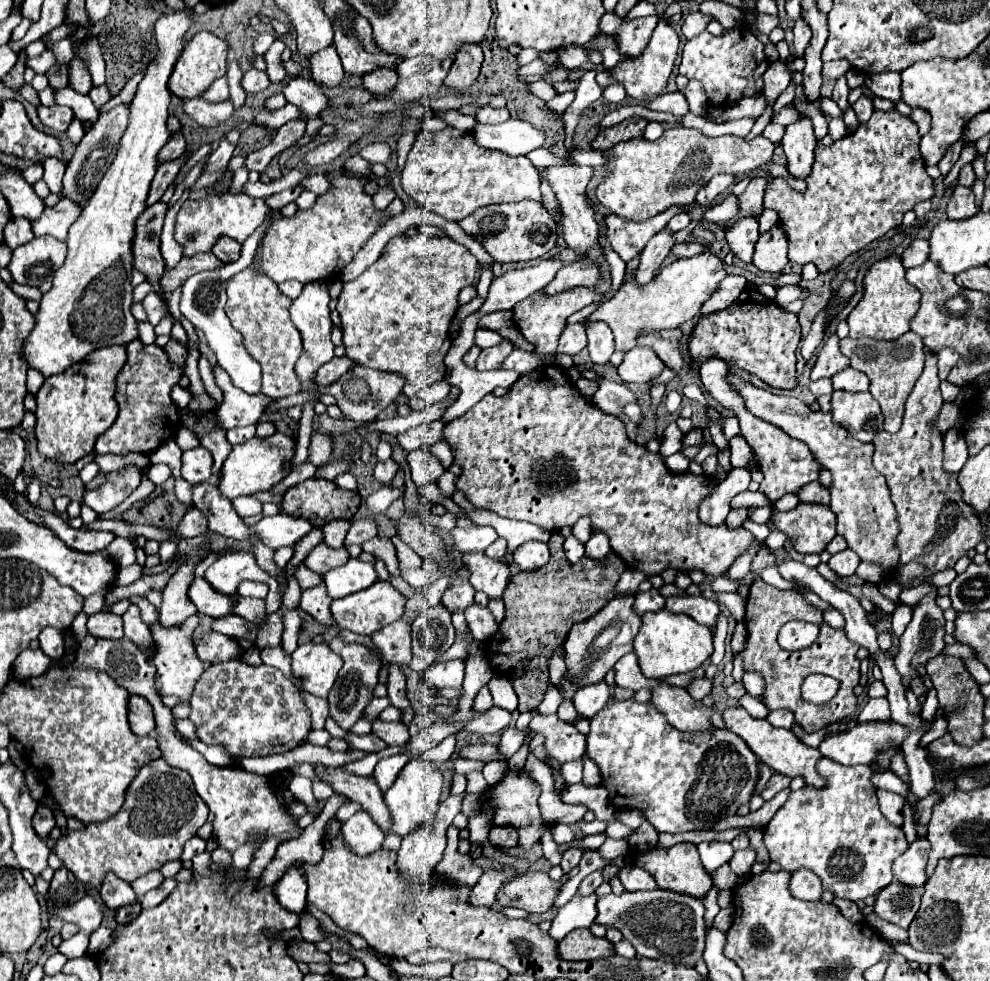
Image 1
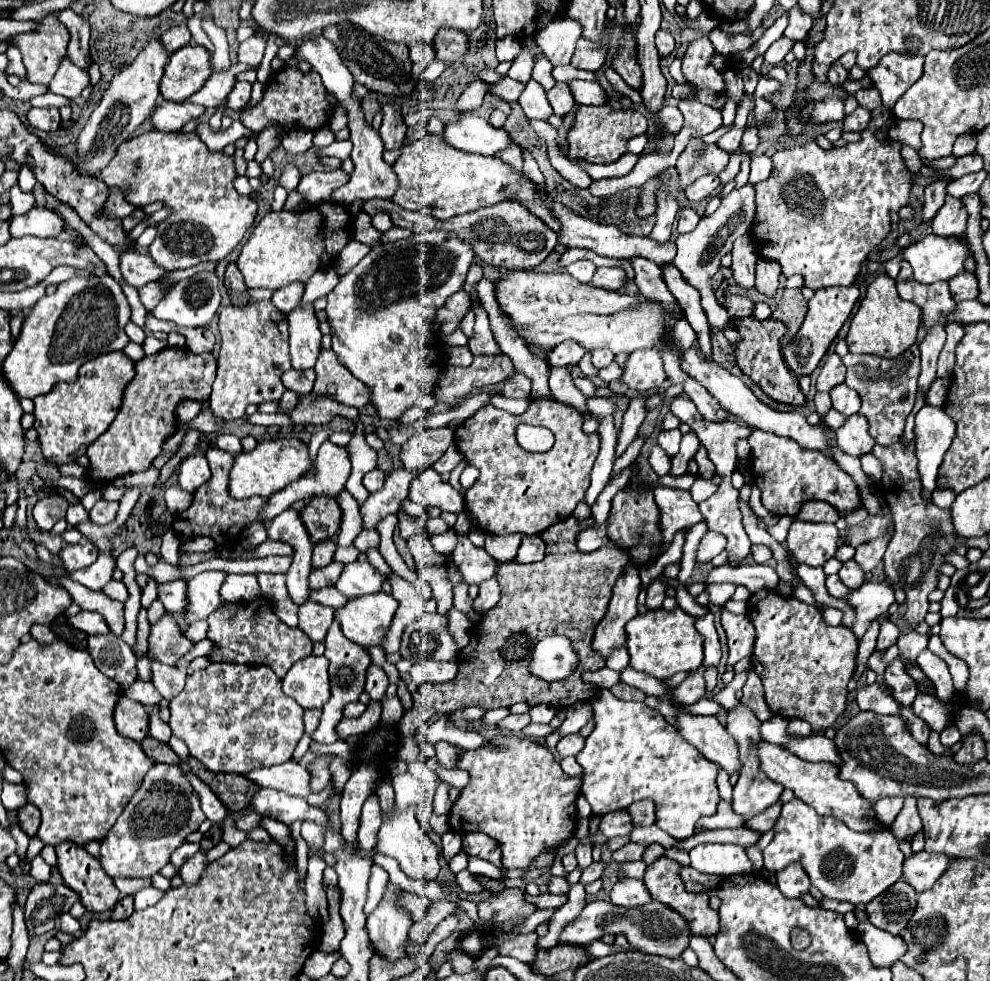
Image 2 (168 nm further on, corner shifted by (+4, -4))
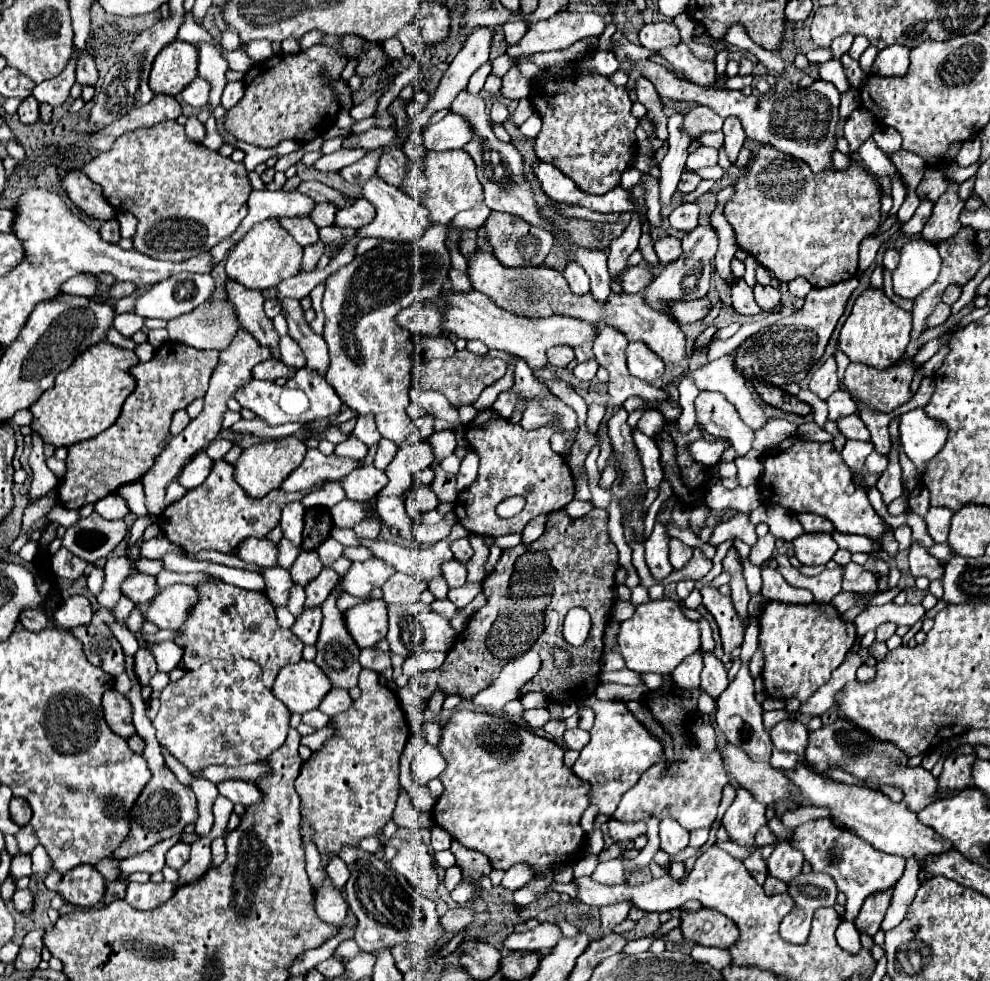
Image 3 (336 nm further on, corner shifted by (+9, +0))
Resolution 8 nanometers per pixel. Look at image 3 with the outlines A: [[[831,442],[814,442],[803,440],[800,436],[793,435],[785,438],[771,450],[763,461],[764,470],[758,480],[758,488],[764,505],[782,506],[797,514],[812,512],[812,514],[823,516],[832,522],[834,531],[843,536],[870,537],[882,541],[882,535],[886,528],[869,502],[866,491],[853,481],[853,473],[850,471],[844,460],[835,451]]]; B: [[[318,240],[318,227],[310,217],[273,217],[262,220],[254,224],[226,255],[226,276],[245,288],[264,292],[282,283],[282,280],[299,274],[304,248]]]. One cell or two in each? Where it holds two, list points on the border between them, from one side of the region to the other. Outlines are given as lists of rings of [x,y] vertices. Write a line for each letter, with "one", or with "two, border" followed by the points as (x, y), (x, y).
A: one
B: two, border (280, 218), (281, 225), (303, 248)

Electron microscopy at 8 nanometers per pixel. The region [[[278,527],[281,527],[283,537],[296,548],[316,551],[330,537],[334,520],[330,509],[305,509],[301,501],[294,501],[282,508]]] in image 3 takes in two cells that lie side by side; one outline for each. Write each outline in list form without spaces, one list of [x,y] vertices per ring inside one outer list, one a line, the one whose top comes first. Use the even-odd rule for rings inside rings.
[[[301,501],[289,502],[282,508],[278,524],[278,527],[281,527],[283,537],[298,549],[301,549],[303,539],[305,511]]]
[[[320,507],[306,509],[301,549],[316,551],[325,542],[327,537],[330,537],[333,527],[334,520],[330,509]]]

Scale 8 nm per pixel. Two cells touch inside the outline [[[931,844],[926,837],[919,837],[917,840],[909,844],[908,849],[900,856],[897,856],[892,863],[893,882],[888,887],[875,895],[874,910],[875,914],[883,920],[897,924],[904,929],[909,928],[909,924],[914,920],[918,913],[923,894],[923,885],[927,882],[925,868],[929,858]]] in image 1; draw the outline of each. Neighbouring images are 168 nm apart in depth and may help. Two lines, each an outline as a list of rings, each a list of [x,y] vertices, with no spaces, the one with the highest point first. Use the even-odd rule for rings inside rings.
[[[919,837],[909,844],[908,849],[897,856],[892,863],[893,878],[905,887],[923,887],[927,882],[925,868],[929,858],[931,844],[926,837]]]
[[[894,879],[875,895],[875,914],[891,924],[908,929],[918,913],[922,894],[923,887],[905,887]]]

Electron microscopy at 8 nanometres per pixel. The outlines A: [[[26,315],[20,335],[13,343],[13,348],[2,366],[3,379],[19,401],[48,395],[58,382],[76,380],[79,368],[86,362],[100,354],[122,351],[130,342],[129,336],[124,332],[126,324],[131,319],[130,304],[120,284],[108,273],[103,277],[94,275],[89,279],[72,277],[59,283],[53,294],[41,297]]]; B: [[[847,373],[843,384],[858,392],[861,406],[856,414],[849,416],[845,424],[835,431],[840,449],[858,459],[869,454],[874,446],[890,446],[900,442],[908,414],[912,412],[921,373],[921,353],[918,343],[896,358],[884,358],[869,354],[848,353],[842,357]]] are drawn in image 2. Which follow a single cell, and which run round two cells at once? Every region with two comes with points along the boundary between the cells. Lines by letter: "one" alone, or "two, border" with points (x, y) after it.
A: one
B: two, border (856, 413), (866, 421), (868, 434), (876, 443)

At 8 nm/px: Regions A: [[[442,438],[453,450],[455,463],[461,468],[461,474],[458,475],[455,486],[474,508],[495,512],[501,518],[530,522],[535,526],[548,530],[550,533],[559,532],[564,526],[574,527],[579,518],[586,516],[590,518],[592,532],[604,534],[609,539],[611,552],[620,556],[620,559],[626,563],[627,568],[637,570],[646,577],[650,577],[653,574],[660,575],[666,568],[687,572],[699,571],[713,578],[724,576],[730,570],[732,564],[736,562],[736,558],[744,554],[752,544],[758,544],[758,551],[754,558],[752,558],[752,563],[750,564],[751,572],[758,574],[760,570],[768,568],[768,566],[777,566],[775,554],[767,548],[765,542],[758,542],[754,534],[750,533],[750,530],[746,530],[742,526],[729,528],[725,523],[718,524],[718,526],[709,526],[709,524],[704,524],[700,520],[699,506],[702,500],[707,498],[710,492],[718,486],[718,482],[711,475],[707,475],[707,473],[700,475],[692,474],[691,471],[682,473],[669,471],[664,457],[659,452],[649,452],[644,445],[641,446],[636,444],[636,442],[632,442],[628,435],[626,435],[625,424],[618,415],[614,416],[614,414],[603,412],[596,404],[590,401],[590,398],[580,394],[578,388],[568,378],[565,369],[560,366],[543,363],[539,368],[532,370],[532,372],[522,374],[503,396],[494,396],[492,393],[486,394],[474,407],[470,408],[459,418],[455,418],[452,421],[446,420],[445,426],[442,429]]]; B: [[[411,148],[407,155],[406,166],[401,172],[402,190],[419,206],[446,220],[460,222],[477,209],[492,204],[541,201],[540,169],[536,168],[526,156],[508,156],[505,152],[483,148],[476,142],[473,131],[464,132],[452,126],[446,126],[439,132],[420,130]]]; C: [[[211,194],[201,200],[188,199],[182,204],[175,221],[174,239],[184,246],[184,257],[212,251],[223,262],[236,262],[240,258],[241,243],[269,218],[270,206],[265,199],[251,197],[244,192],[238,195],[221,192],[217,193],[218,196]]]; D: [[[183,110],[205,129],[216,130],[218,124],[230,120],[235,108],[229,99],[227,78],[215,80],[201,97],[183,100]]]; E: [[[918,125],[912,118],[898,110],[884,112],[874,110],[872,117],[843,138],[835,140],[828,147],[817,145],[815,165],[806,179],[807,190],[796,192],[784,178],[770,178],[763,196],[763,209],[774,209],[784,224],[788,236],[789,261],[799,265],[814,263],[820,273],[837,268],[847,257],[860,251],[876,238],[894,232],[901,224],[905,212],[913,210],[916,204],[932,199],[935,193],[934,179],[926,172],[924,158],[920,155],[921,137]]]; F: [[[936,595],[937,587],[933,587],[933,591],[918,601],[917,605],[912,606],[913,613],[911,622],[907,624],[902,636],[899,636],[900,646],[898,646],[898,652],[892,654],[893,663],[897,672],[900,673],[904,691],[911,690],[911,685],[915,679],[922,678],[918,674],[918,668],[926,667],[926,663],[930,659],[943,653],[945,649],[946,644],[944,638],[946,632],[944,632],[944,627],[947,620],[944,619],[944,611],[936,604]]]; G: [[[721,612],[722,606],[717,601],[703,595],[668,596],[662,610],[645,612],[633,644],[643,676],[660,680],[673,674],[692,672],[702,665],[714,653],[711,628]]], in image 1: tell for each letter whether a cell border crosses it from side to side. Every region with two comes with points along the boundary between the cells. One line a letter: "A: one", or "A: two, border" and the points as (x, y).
A: one
B: one
C: two, border (241, 242), (229, 235), (222, 235), (211, 246), (211, 250)
D: two, border (200, 97), (213, 102), (228, 99)
E: one
F: one
G: two, border (664, 607), (676, 613), (686, 613), (700, 624), (711, 627)

